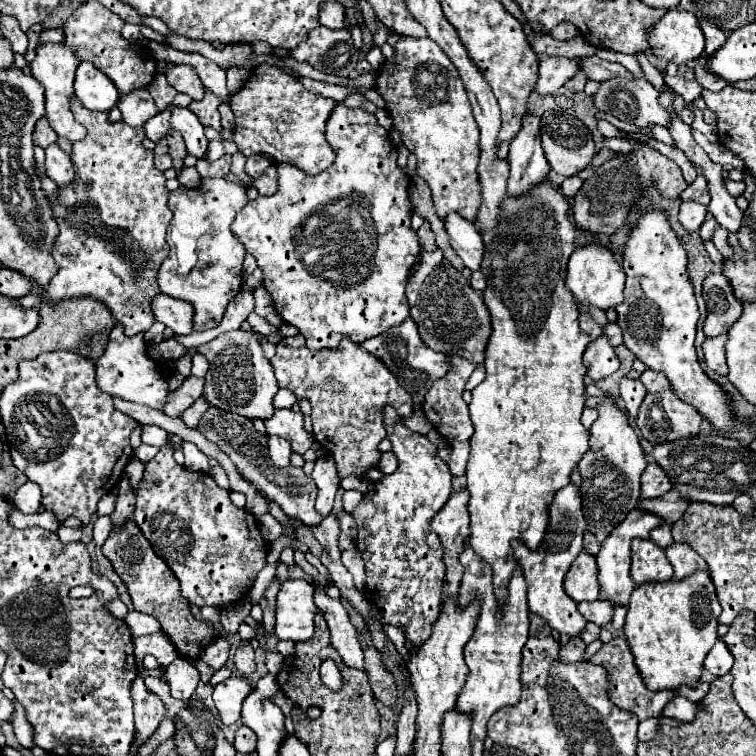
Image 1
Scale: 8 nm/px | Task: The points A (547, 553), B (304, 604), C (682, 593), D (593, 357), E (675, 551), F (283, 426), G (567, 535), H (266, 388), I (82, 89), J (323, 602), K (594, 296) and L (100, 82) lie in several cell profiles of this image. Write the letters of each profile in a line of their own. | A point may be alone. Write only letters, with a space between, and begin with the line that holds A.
A G
B
C
D
E
F
H
I L
J
K

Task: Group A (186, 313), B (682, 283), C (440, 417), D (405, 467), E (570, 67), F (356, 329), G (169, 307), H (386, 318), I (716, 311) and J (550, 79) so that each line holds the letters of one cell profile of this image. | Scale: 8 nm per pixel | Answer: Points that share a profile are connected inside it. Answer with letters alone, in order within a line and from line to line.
A G
B
C
D
E J
F H
I

